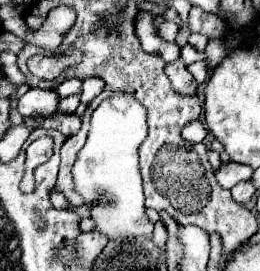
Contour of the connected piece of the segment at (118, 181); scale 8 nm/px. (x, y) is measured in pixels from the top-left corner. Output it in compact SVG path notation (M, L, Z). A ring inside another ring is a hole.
M112 93L92 113L86 145L80 149L78 161L72 167L74 187L84 197L86 207L90 209L92 219L96 221L96 231L106 235L108 239L128 237L128 235L152 237L154 225L148 221L148 217L144 213L144 193L142 193L142 179L140 179L140 169L138 169L138 147L146 135L148 135L146 109L130 93Z

